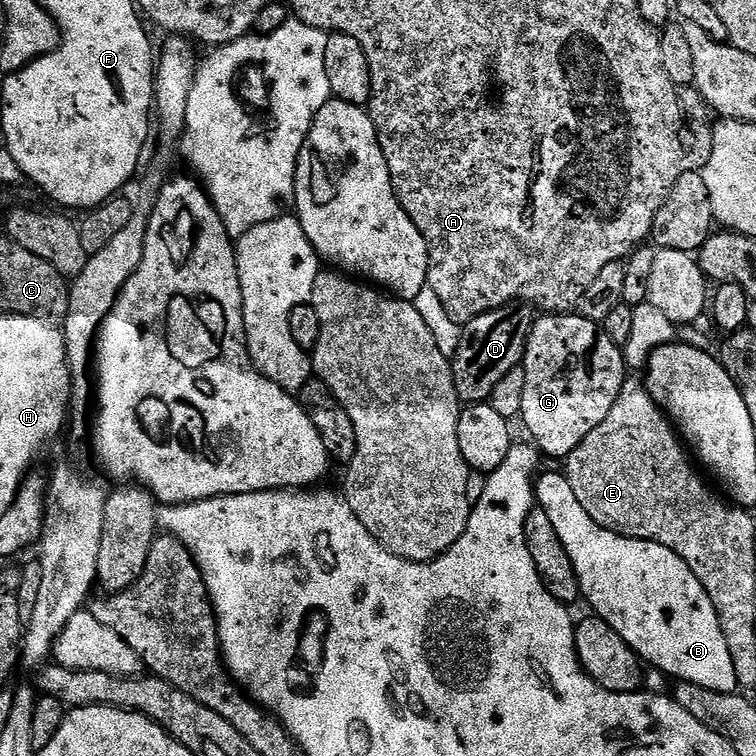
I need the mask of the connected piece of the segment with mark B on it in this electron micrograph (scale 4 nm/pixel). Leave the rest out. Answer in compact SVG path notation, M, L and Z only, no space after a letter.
M548 472L543 476L544 473L534 484L536 504L546 510L554 530L558 530L562 546L566 546L566 554L570 554L570 562L574 562L581 597L585 601L588 599L591 611L605 620L636 651L645 665L665 672L673 681L702 686L706 690L737 691L734 661L726 647L716 607L714 602L710 602L710 594L706 594L702 582L694 578L694 570L690 570L690 566L686 566L686 562L682 562L674 550L666 550L666 546L658 542L619 536L617 532L598 526L598 522L594 522L594 518L582 510L582 502L574 498L567 475Z

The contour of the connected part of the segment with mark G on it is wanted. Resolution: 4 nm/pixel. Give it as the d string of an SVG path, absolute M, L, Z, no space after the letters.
M544 314L533 323L524 347L522 367L526 374L526 391L522 394L519 419L528 427L531 443L545 457L567 458L580 445L582 438L610 414L610 406L620 393L626 379L626 365L622 348L603 331L601 325L579 314Z

